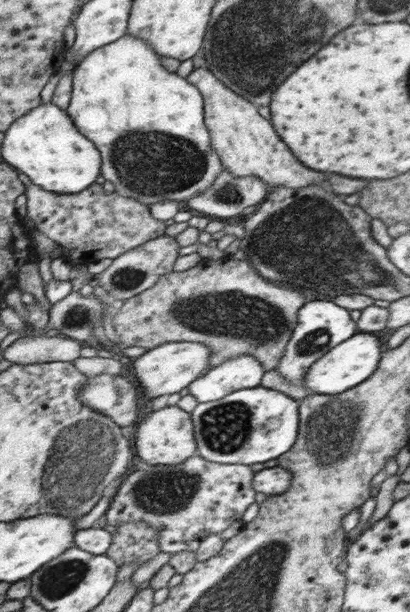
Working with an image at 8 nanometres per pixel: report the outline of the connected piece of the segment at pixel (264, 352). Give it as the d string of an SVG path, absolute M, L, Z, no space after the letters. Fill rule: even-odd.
M228 257L228 261L202 259L193 268L163 275L150 290L125 300L114 314L113 326L119 347L145 347L151 350L163 343L200 342L213 349L212 367L239 355L251 355L259 360L265 372L272 370L282 357L284 346L290 334L294 333L297 311L302 303L304 299L300 293L276 287L272 281L264 283L264 279L254 273L254 267L248 260L235 260L232 257Z

